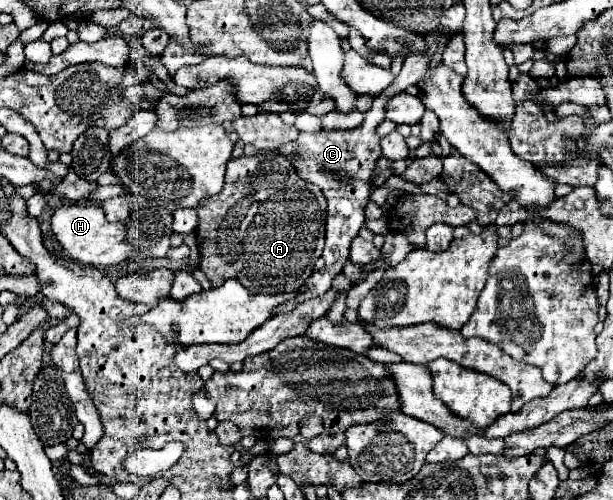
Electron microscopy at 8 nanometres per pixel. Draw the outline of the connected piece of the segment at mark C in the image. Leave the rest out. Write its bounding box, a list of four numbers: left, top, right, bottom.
[279,55,429,309]

